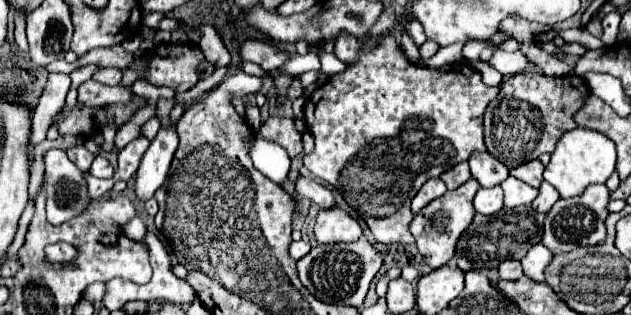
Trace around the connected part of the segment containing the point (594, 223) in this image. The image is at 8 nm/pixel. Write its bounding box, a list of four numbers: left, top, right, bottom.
[543,185,609,253]

